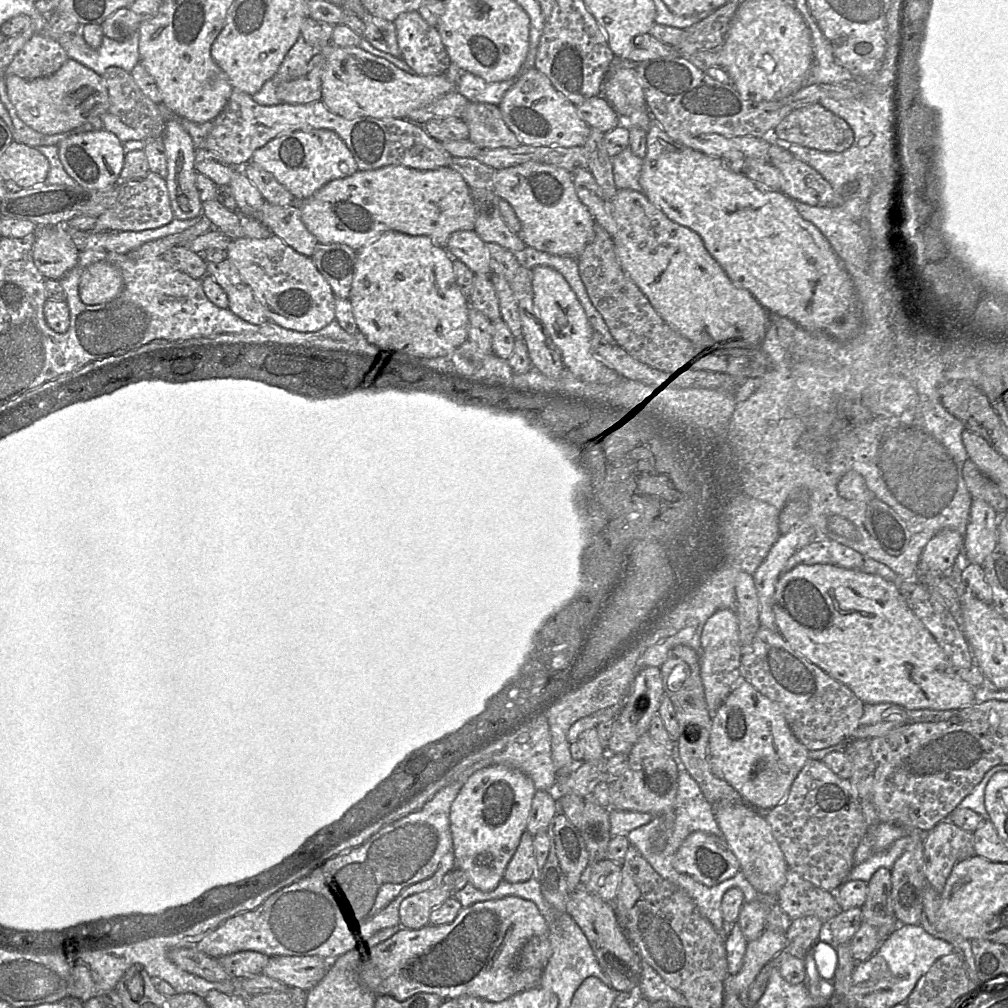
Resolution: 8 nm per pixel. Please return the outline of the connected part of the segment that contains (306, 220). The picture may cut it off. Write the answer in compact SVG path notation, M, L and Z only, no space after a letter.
M396 165L369 171L358 170L349 177L330 181L309 198L296 201L296 205L304 225L319 243L340 243L356 252L389 230L412 236L428 236L437 246L446 249L452 233L459 230L472 231L476 221L470 186L458 172L448 166L425 171Z

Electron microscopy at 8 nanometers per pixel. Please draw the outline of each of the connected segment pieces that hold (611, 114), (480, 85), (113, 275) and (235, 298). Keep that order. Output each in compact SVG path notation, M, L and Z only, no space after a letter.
M594 96L575 105L579 117L603 134L621 124L621 118L603 96Z
M461 70L460 77L456 83L456 90L470 102L498 106L513 82L514 80L488 82L470 72Z
M106 262L88 266L82 273L79 295L85 304L95 305L116 298L123 289L123 279L119 269Z
M231 261L207 262L207 271L227 294L230 311L252 324L259 325L267 321L262 305Z

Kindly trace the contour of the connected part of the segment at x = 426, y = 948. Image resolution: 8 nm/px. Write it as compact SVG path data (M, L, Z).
M508 896L496 900L477 902L462 908L455 920L446 925L428 924L420 929L400 928L390 939L363 960L361 983L375 997L391 996L403 1001L418 993L436 994L449 1000L473 996L483 1001L500 1002L537 986L543 969L519 969L518 955L534 936L547 936L549 926L537 906L526 899Z

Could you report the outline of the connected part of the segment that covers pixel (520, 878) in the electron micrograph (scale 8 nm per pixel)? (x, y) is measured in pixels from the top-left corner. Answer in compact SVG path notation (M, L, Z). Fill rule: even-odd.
M525 831L519 845L508 863L504 880L510 883L524 882L536 876L536 858L533 847L534 835Z

